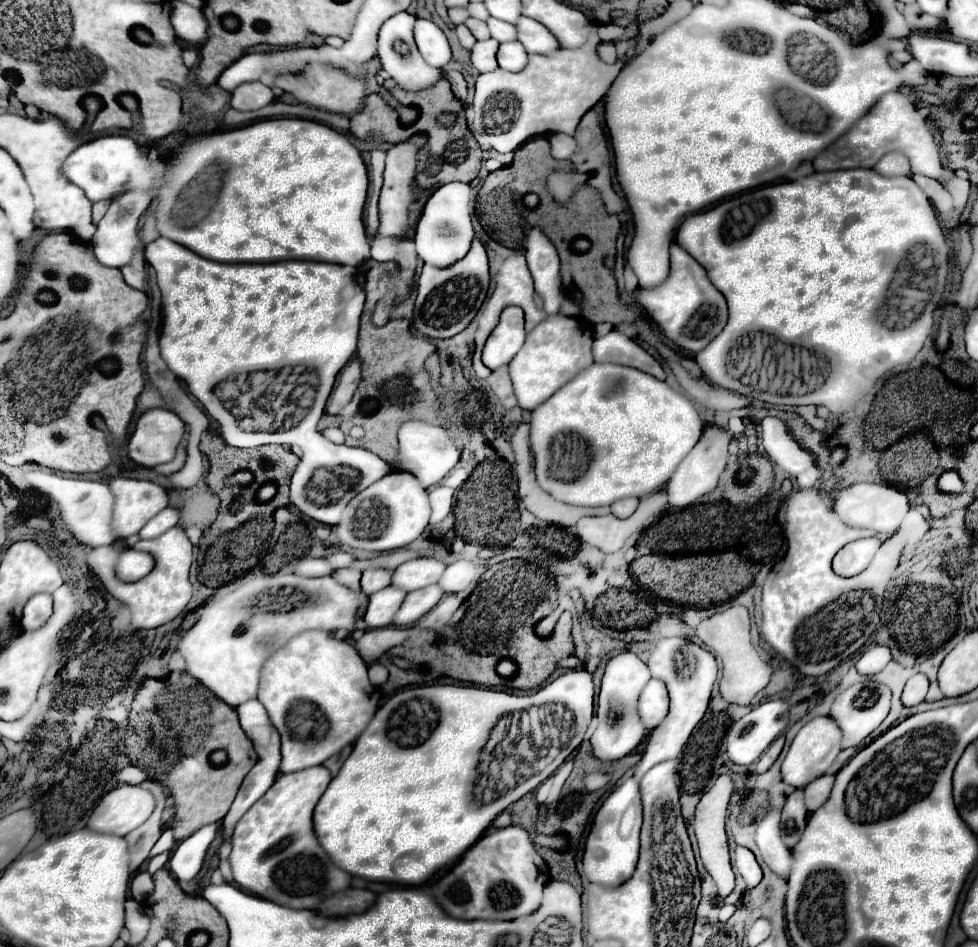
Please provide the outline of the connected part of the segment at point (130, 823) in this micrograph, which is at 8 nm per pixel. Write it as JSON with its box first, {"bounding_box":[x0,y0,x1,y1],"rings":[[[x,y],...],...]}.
{"bounding_box":[87,784,155,836],"rings":[[[123,784],[105,794],[99,806],[91,812],[87,828],[115,836],[125,836],[139,828],[155,810],[155,796],[141,788]]]}

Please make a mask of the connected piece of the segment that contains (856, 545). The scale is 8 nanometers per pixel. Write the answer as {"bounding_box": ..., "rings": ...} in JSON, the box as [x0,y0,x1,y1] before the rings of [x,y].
{"bounding_box":[833,538,881,576],"rings":[[[861,538],[861,540],[849,542],[835,554],[833,572],[839,576],[855,576],[863,572],[869,566],[879,546],[881,546],[879,538]]]}

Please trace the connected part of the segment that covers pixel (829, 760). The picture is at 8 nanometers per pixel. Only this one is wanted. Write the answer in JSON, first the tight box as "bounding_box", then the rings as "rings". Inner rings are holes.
{"bounding_box":[781,716,843,788],"rings":[[[823,716],[823,718],[809,720],[799,730],[799,734],[795,736],[795,740],[793,740],[793,744],[791,744],[785,760],[783,760],[783,766],[781,766],[783,782],[791,784],[793,788],[805,788],[813,780],[821,778],[829,770],[829,766],[835,762],[837,754],[843,750],[841,748],[841,738],[843,738],[843,732],[841,732],[839,724],[833,718]]]}

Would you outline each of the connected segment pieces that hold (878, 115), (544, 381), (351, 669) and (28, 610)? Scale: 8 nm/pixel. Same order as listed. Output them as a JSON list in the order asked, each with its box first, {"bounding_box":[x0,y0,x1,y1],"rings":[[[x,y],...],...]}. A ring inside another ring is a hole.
[{"bounding_box":[813,90,949,182],"rings":[[[899,90],[881,96],[879,102],[875,104],[875,108],[871,108],[871,112],[867,112],[867,116],[863,116],[863,120],[859,120],[859,124],[855,124],[855,128],[851,128],[851,132],[847,132],[847,136],[841,136],[831,148],[827,148],[827,152],[821,152],[815,158],[813,168],[815,168],[815,172],[847,170],[847,168],[873,168],[881,156],[885,156],[887,152],[893,152],[893,150],[899,150],[909,158],[911,172],[921,172],[923,176],[935,178],[939,182],[947,182],[949,170],[945,168],[945,164],[941,160],[941,152],[939,152],[939,146],[935,144],[931,126],[917,112],[917,106]]]},{"bounding_box":[509,316,593,410],"rings":[[[549,316],[541,324],[537,324],[517,352],[517,356],[509,364],[509,374],[515,386],[515,396],[523,410],[535,410],[539,404],[549,400],[561,386],[573,380],[583,368],[593,364],[591,356],[593,342],[593,326],[565,316]]]},{"bounding_box":[259,632,381,772],"rings":[[[303,632],[275,652],[261,670],[259,700],[273,726],[281,734],[281,772],[297,772],[323,764],[327,758],[353,744],[377,712],[381,694],[367,678],[367,664],[345,640],[335,640],[329,632]]]},{"bounding_box":[21,594,53,630],"rings":[[[35,594],[23,610],[23,618],[21,618],[21,628],[23,630],[37,630],[41,628],[53,614],[53,606],[51,606],[51,596],[49,594]]]}]

